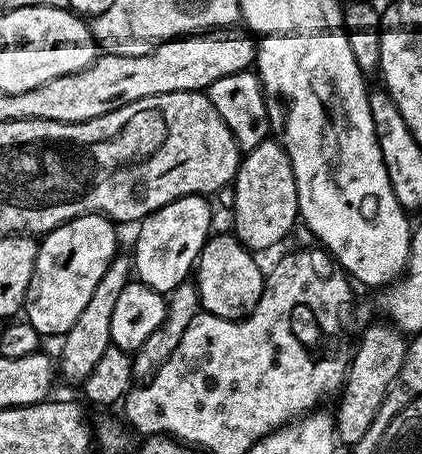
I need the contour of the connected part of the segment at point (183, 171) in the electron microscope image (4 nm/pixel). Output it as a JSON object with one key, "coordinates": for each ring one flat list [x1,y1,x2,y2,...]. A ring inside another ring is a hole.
{"coordinates":[[206,92,165,93,161,103,167,107,171,135,165,135,161,137,161,143,155,143,155,167,143,183,153,181,155,175,169,175,167,181,171,181,171,191,178,197,212,195,222,185,230,186,239,170,241,146,207,98],[171,165,175,165,175,171,169,171]]}

